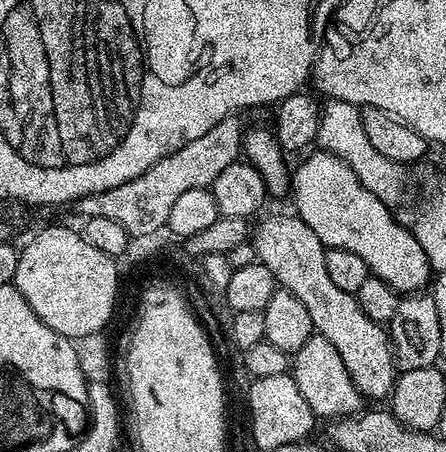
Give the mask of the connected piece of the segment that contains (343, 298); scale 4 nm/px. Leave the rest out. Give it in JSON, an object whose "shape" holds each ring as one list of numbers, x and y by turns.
{"shape":[[261,216,255,222,250,240,257,261,270,267,279,288,302,299,302,304,310,311,313,330,334,343,338,355,342,355,342,363,346,363,346,371,350,371,354,387,358,387,361,398,387,398,398,376,396,354,392,351,389,330,374,323,374,319,367,318,366,313,358,307,355,296,340,290,331,281,330,275,326,275,326,246,322,239,318,239,318,235,310,231,310,227,300,216,291,216]]}

